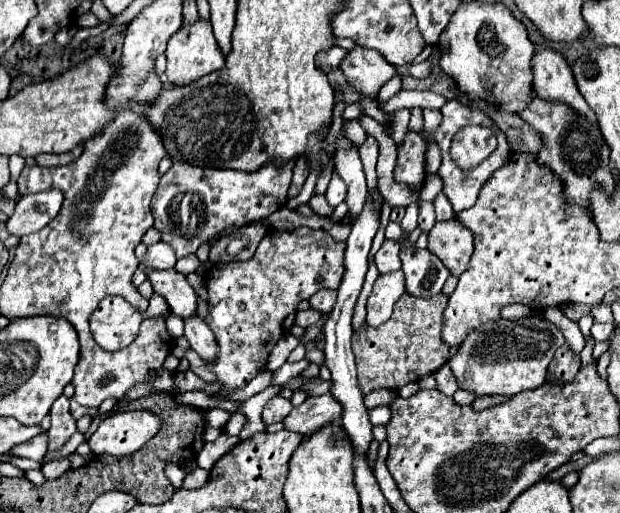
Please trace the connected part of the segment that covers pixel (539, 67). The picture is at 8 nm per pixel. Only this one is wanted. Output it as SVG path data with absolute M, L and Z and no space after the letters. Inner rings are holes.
M535 43L531 67L533 67L535 89L539 91L539 95L543 99L563 101L563 103L571 105L577 113L585 115L589 121L593 121L593 123L597 121L595 113L589 109L587 101L583 99L583 95L579 93L579 89L575 85L569 63L565 61L565 57L559 51Z

